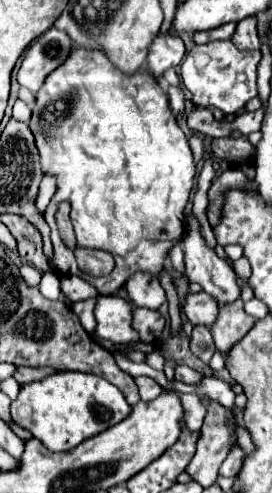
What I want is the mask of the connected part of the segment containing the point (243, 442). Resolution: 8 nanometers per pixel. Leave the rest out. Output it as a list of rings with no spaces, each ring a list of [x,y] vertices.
[[[236,424],[236,436],[238,436],[238,444],[246,450],[246,454],[250,454],[252,450],[254,450],[254,444],[252,444],[252,440],[250,440],[250,434],[248,434],[248,430],[244,428],[244,426],[240,426],[240,424]]]

